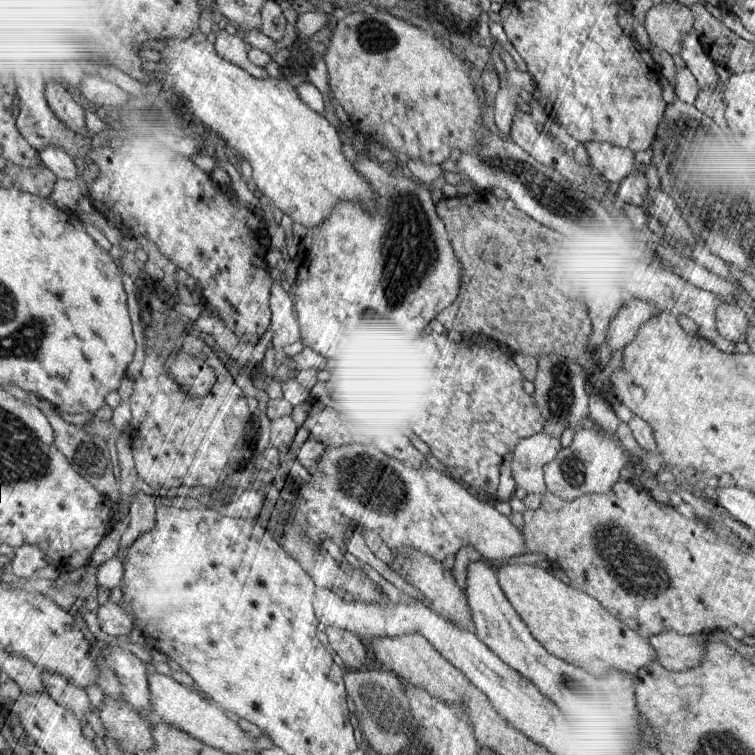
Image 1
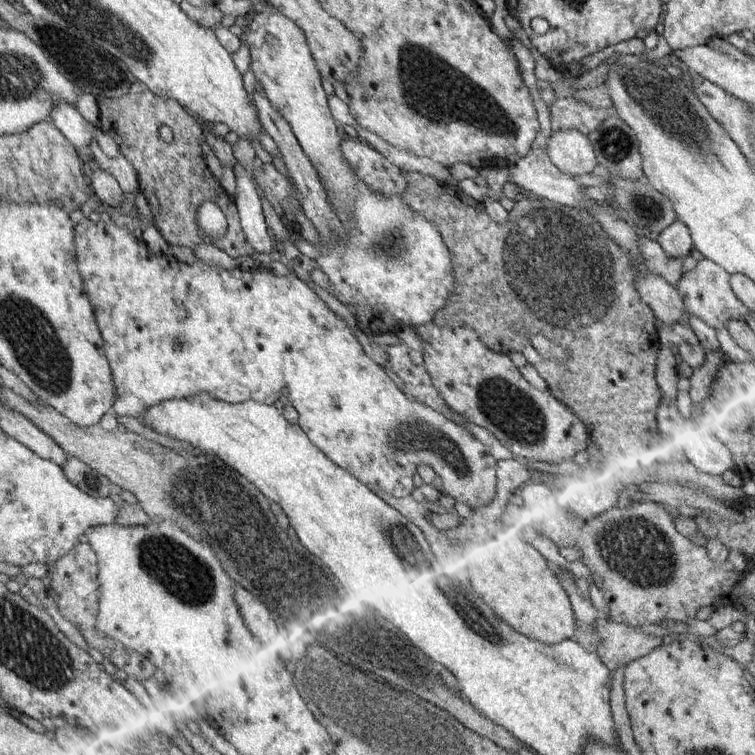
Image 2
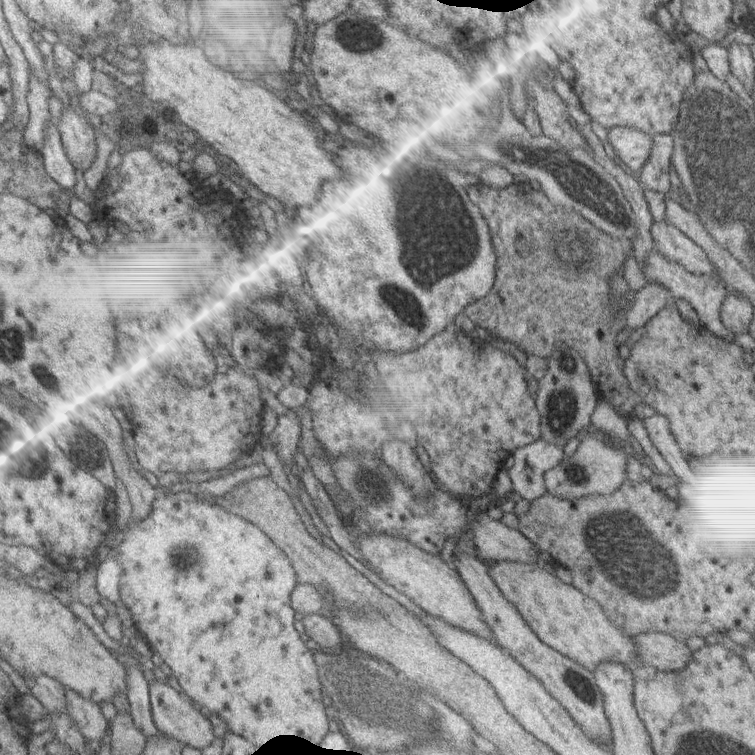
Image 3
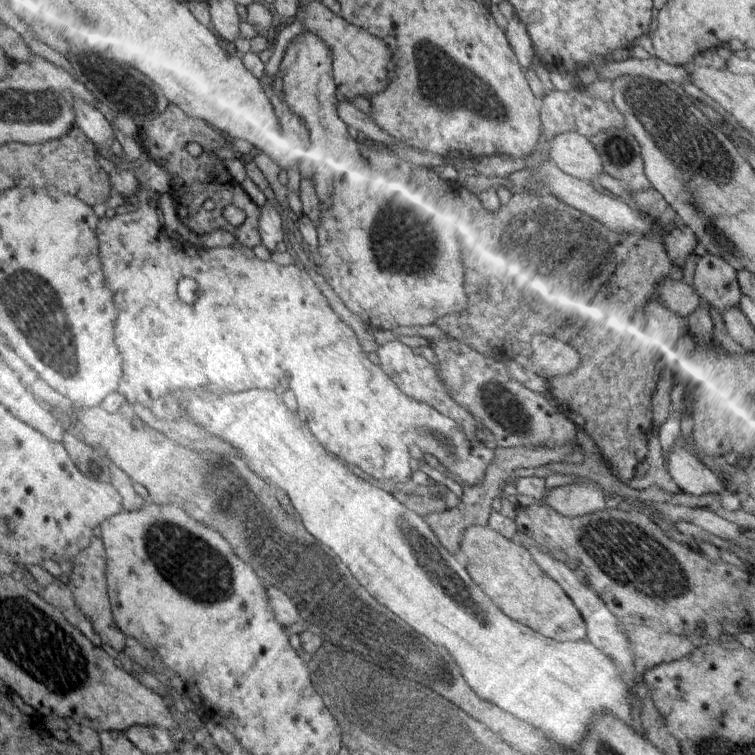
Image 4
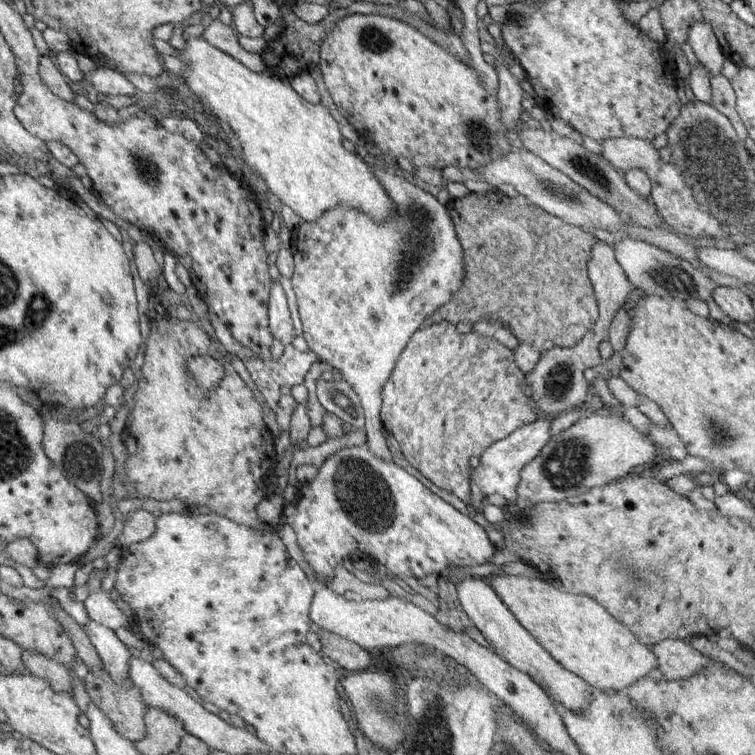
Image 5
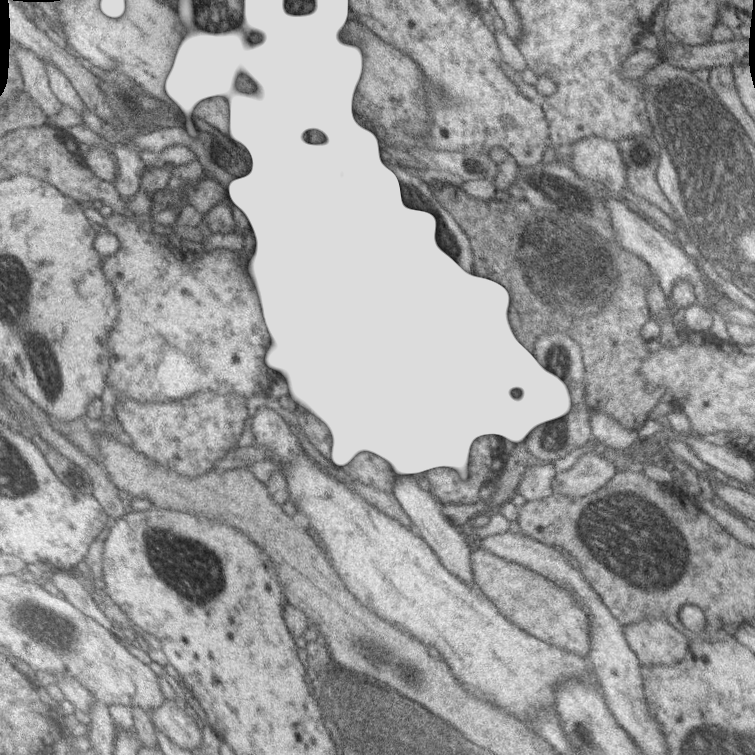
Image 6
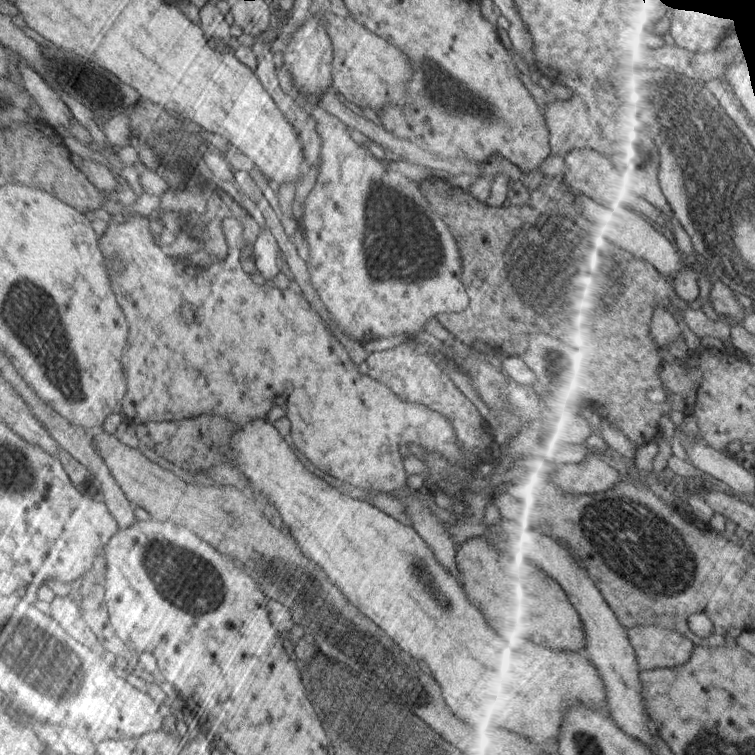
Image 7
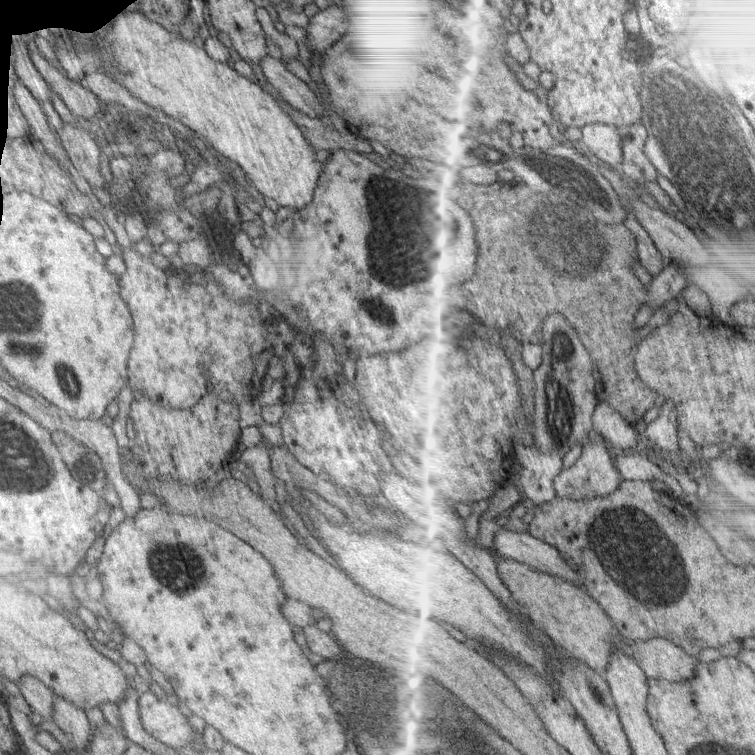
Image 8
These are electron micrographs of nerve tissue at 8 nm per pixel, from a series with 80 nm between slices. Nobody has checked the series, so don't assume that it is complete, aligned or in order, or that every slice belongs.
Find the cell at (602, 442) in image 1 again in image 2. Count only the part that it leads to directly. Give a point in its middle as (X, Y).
(586, 500)

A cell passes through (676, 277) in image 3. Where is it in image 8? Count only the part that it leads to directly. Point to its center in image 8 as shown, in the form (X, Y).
(723, 290)

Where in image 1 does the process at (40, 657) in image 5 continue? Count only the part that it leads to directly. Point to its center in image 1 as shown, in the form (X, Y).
(70, 697)

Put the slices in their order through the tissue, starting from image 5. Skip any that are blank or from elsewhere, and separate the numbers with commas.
5, 1, 3, 8, 6, 7, 4, 2

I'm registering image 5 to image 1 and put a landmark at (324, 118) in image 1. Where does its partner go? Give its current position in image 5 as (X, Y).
(319, 111)

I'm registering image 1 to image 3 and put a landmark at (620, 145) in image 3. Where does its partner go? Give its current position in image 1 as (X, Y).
(593, 159)

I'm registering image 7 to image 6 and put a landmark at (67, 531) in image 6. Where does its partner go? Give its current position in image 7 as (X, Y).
(73, 542)

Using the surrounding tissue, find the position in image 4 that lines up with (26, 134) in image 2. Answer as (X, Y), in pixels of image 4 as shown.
(57, 146)

